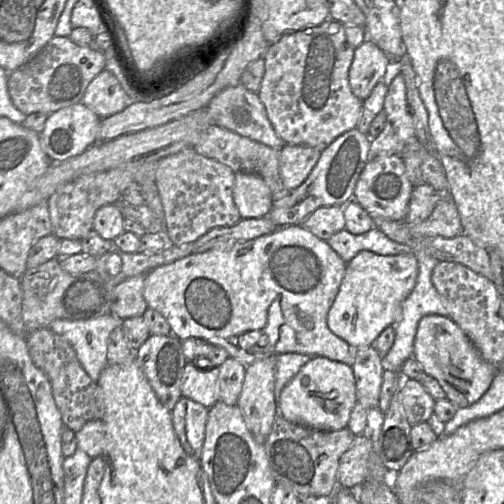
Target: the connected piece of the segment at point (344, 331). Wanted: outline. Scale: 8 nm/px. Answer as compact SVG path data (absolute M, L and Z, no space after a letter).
M359 252L348 264L337 296L327 315L332 333L352 348L374 346L382 331L401 319L401 304L413 291L418 277L418 262L414 254L379 255Z

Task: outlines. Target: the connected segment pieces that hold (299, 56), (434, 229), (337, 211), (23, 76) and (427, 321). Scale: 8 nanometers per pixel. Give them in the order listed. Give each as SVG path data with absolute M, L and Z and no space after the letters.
M328 18L322 24L283 35L264 53L265 73L258 96L276 134L288 145L307 145L323 151L337 137L356 128L363 101L351 91L348 73L354 49L347 41L343 23Z
M441 197L428 219L418 224L407 224L407 228L418 237L453 238L463 234L457 206L450 197Z
M320 207L310 214L301 226L316 237L327 241L334 234L345 229L344 207Z
M54 36L31 60L13 72L8 72L7 87L13 104L25 115L42 112L51 114L63 107L81 102L89 83L105 69L105 50L79 46L69 37Z
M427 315L418 323L412 357L424 373L438 381L446 398L457 408L478 401L490 388L498 370L486 362L461 328L449 317Z

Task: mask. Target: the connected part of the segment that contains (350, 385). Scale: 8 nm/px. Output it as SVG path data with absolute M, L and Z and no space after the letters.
M313 356L281 391L278 411L279 415L289 422L320 430L336 431L347 427L356 403L353 367L325 357Z

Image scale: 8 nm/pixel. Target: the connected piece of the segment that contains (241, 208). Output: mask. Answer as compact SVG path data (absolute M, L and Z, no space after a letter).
M235 173L232 195L242 219L265 217L272 208L271 190L258 175Z

